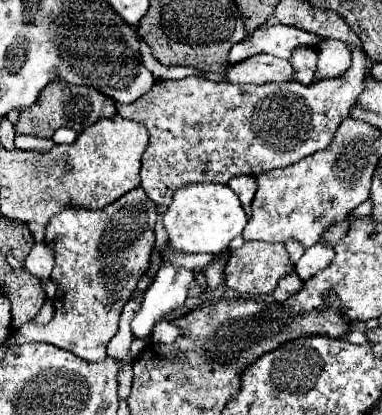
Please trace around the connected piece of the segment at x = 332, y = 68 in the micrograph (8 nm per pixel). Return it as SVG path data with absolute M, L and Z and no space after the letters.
M323 39L319 43L319 77L329 79L329 77L341 77L351 63L349 49L343 41L339 39Z

